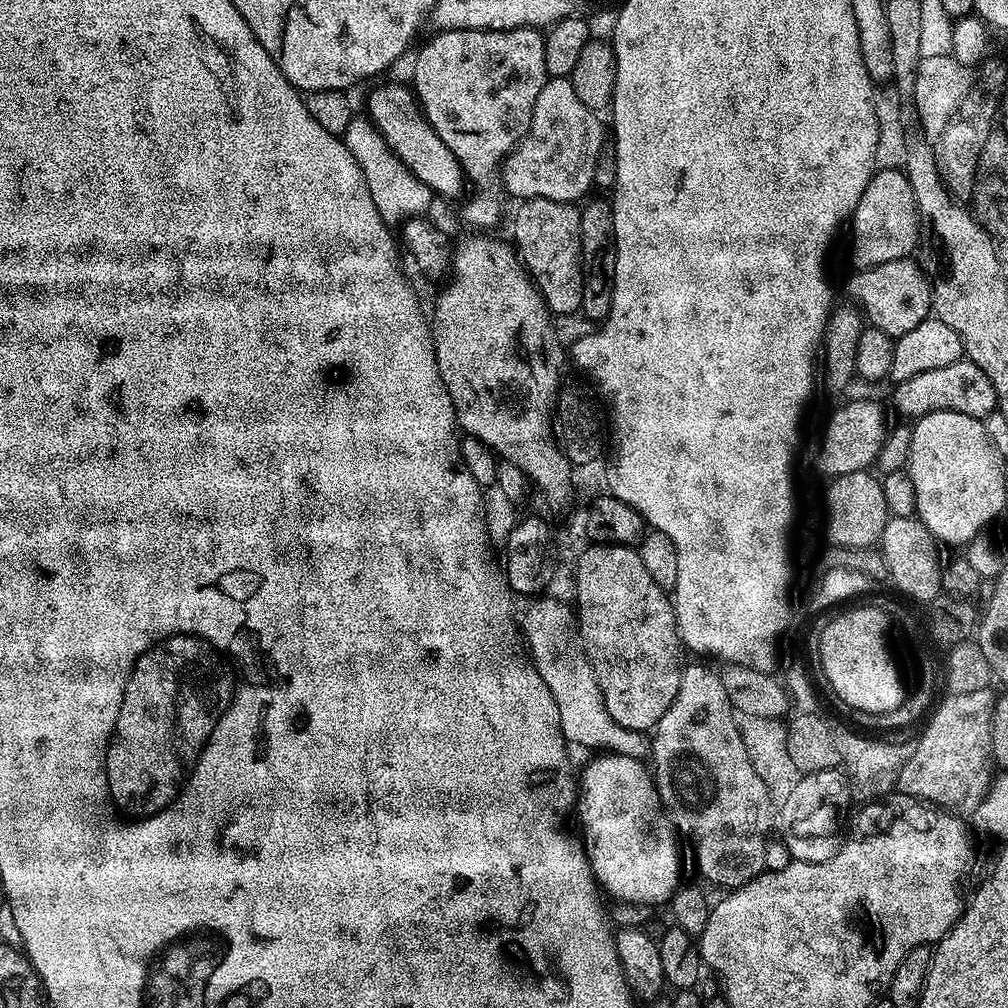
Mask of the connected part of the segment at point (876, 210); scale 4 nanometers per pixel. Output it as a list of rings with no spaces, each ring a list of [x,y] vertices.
[[[882,169],[873,171],[870,182],[866,186],[866,190],[862,190],[862,198],[858,198],[858,206],[852,211],[850,217],[850,228],[852,224],[852,260],[856,263],[857,269],[873,268],[882,262],[894,262],[895,260],[903,260],[913,255],[912,251],[918,248],[918,241],[921,239],[920,234],[920,216],[916,213],[916,203],[914,202],[914,190],[910,186],[907,175],[901,169]]]

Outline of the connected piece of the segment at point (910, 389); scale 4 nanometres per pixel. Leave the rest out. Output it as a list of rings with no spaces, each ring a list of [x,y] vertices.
[[[961,358],[950,362],[950,366],[938,366],[938,370],[926,370],[926,374],[914,374],[914,378],[906,378],[895,385],[892,392],[892,404],[904,416],[919,418],[931,412],[957,412],[977,418],[987,417],[996,406],[994,386],[990,386],[990,378],[974,366],[974,362]]]

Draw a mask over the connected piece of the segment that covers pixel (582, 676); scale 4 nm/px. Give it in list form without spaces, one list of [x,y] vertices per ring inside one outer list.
[[[547,596],[533,599],[529,603],[532,605],[522,612],[522,636],[532,664],[538,670],[542,682],[546,682],[546,690],[550,690],[554,698],[554,706],[558,706],[558,722],[565,741],[572,746],[577,744],[580,748],[609,750],[635,760],[644,760],[650,752],[649,737],[643,732],[626,730],[626,726],[618,726],[618,722],[610,718],[602,690],[594,679],[588,655],[584,653],[580,625],[573,605],[569,601],[567,604],[564,600]]]

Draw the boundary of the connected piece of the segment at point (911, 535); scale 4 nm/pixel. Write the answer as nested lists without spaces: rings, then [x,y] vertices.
[[[889,515],[878,541],[878,551],[888,567],[887,579],[904,596],[912,600],[931,602],[941,595],[942,559],[936,553],[938,541],[915,515]]]

